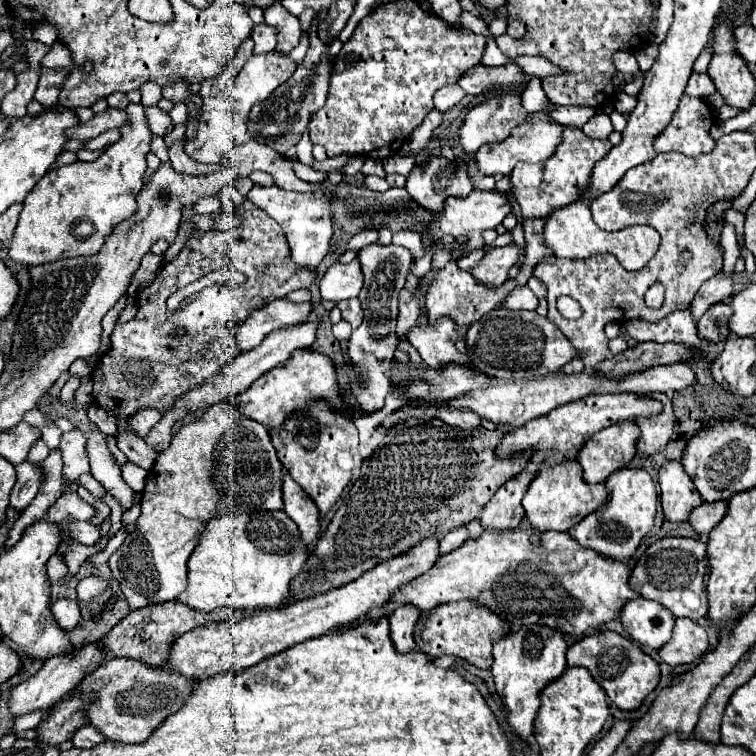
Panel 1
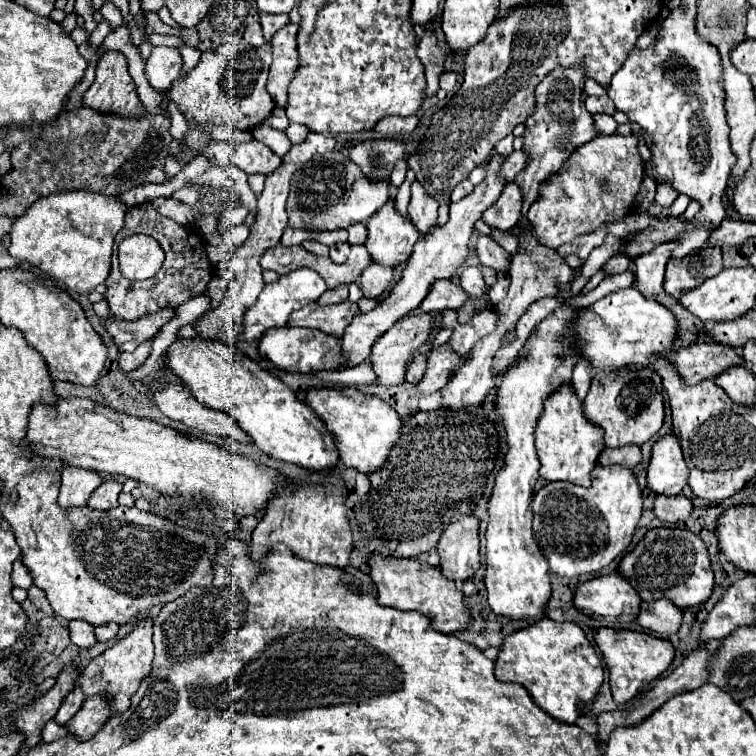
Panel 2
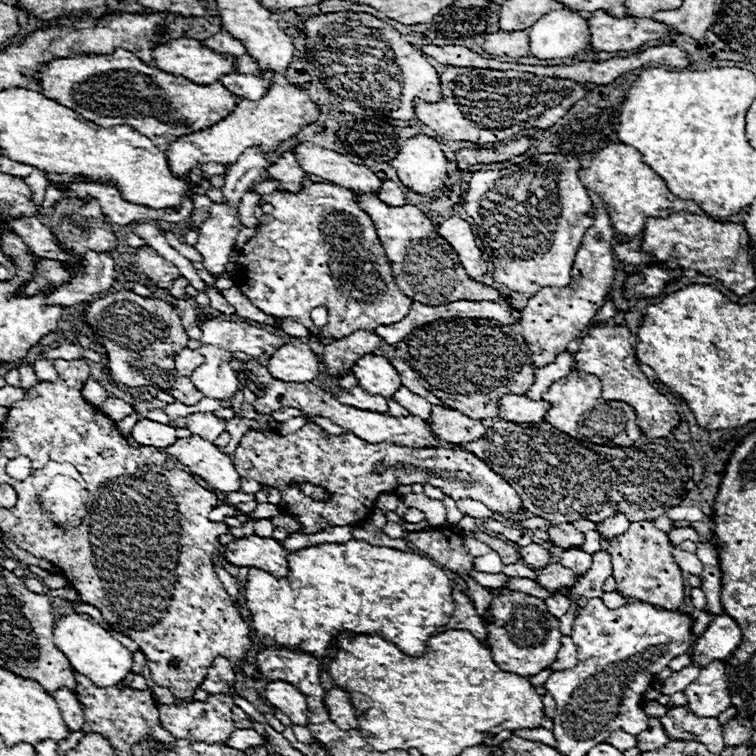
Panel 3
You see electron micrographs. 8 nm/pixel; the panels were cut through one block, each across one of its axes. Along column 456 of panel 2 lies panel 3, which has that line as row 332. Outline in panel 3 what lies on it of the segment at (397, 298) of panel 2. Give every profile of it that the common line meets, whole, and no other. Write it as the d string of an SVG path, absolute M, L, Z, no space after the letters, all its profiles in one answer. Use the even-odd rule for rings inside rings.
M210 318L202 322L202 344L222 346L228 352L244 352L250 358L268 360L284 340L270 330L250 326L246 322L226 322L220 318Z

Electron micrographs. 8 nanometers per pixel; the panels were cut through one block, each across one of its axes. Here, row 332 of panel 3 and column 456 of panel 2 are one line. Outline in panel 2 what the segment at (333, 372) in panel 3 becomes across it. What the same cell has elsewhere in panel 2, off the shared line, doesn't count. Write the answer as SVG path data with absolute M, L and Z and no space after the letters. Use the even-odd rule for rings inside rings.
M446 344L434 348L428 358L426 374L420 380L420 384L416 384L416 388L422 394L432 394L432 392L444 388L444 382L448 382L448 378L452 378L452 374L458 370L458 366L462 366L466 360L468 360L468 356L460 358L460 354L456 354Z

